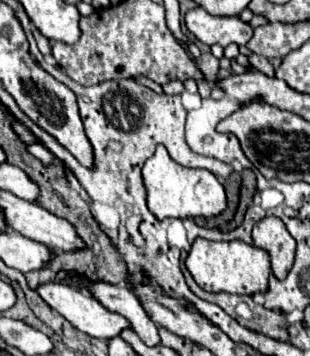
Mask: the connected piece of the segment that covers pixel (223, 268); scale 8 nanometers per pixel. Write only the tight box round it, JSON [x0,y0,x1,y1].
[185,238,271,294]

